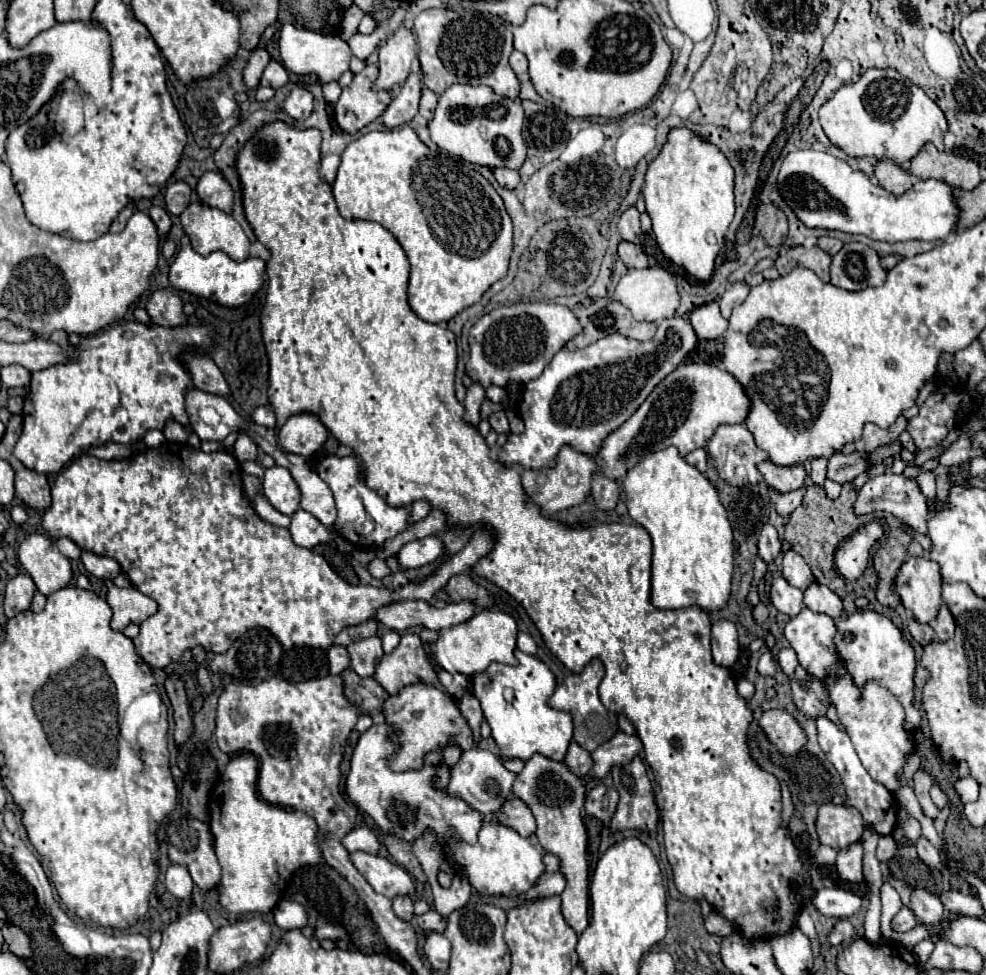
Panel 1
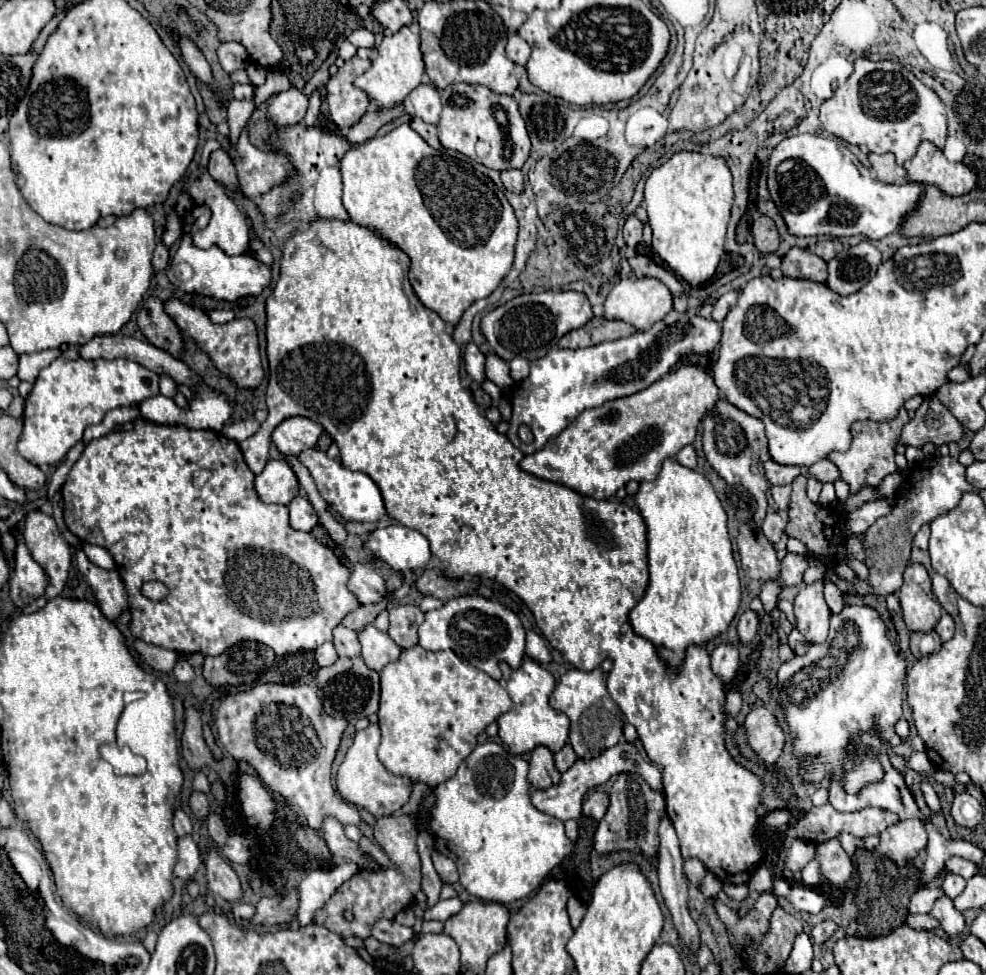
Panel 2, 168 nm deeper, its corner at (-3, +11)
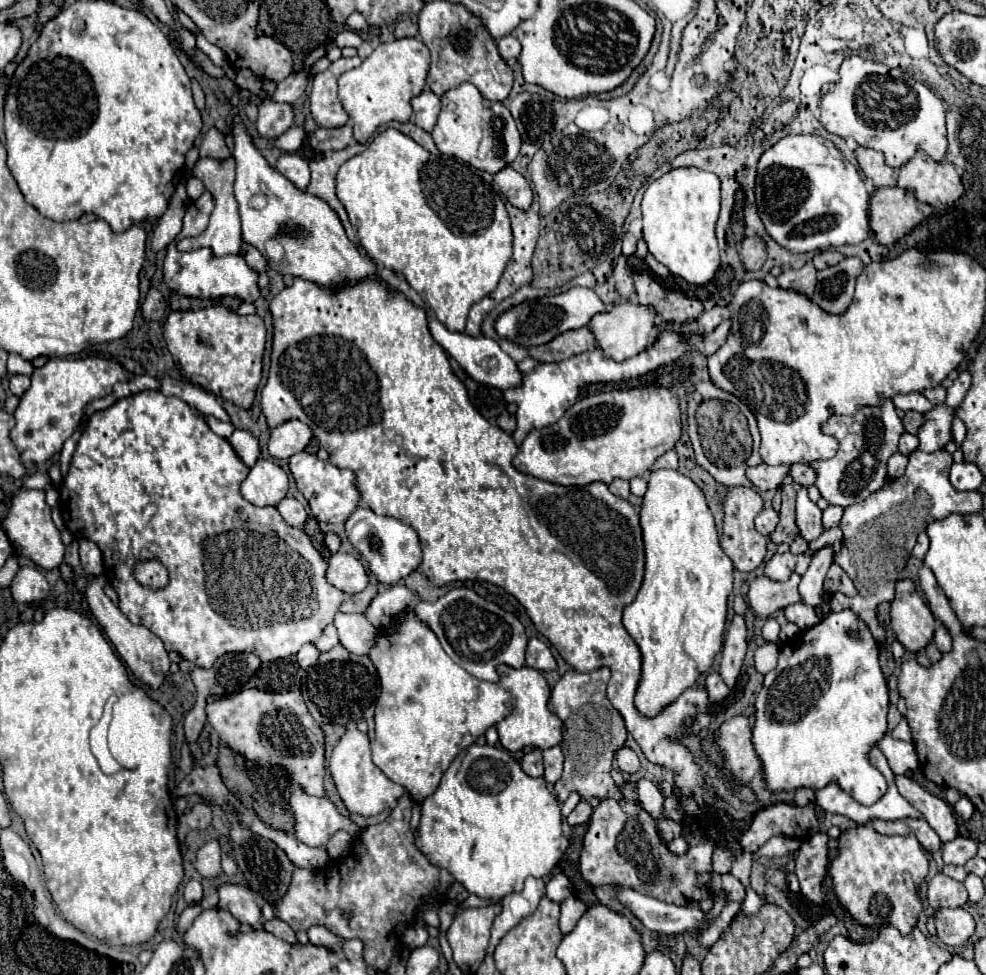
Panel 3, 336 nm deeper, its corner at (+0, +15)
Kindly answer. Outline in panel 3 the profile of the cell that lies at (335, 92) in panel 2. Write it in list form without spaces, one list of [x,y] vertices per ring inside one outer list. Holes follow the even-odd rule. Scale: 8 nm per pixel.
[[[359,56],[339,58],[337,62],[331,62],[331,66],[325,72],[319,72],[313,78],[309,100],[311,100],[311,114],[319,126],[339,128],[339,126],[347,124],[349,114],[345,112],[345,108],[337,96],[337,80],[343,72],[357,68],[359,64],[361,64]]]

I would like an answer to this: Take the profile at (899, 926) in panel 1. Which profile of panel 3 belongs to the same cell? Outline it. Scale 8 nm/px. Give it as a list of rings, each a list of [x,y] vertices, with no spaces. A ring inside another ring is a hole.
[[[937,874],[937,876],[933,876],[933,880],[927,886],[927,902],[933,908],[965,906],[967,904],[967,890],[961,882],[951,880],[945,874]]]

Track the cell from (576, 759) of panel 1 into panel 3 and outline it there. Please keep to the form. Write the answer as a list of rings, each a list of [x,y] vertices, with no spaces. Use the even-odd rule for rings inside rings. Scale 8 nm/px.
[[[559,746],[543,750],[543,764],[545,764],[545,780],[549,784],[555,784],[561,778],[563,772],[563,752]]]

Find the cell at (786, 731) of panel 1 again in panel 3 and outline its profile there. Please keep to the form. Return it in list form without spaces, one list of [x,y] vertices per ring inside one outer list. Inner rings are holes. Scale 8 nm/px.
[[[733,716],[719,728],[719,748],[725,756],[725,766],[739,784],[749,784],[761,768],[761,758],[751,742],[753,724],[747,716]]]

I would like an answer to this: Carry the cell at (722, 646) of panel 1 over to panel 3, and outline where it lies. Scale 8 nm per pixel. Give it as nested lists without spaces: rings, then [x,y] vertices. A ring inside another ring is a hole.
[[[709,672],[707,678],[705,678],[705,688],[709,692],[709,698],[713,702],[719,702],[723,700],[727,694],[729,694],[729,686],[725,684],[725,680],[721,678],[719,672]]]

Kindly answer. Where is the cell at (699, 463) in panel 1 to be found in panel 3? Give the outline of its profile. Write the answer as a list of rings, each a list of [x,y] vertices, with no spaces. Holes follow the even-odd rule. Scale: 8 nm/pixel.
[[[669,450],[669,452],[665,452],[655,464],[653,464],[653,468],[651,470],[657,470],[657,468],[679,468],[679,456],[677,456],[677,452],[675,450]]]

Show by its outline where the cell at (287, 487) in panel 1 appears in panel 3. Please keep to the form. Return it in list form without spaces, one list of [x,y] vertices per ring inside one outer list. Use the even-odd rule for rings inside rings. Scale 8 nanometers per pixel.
[[[259,458],[249,476],[241,484],[241,494],[255,506],[277,506],[289,490],[289,476],[285,470],[265,458]]]

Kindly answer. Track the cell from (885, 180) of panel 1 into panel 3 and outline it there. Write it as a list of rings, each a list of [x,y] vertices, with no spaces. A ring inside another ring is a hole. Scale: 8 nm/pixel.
[[[859,146],[859,148],[855,150],[855,156],[857,156],[857,162],[859,162],[863,174],[865,174],[867,178],[871,178],[877,188],[897,186],[897,172],[895,172],[891,166],[885,164],[883,152],[877,152],[877,150]]]

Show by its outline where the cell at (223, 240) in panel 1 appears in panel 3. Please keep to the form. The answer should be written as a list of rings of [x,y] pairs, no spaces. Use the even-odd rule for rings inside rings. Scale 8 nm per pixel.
[[[199,158],[193,168],[189,170],[187,174],[189,178],[199,178],[203,182],[203,186],[213,194],[213,200],[215,200],[215,210],[211,214],[211,220],[209,220],[209,226],[207,230],[203,230],[199,236],[193,236],[193,238],[183,238],[177,242],[177,248],[181,252],[187,252],[187,250],[195,250],[195,248],[203,248],[203,246],[209,246],[213,250],[215,256],[227,256],[227,254],[239,254],[239,248],[241,248],[241,218],[239,218],[239,208],[237,208],[237,200],[235,200],[235,194],[233,194],[233,180],[235,180],[235,162],[229,158],[225,162],[219,162],[219,160],[213,160],[213,158]]]

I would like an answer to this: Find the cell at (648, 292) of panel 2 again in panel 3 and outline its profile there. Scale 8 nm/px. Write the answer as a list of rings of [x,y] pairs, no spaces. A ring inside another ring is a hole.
[[[619,300],[613,304],[611,310],[595,314],[589,322],[591,330],[595,332],[597,346],[611,356],[613,360],[627,360],[635,354],[639,354],[647,344],[653,340],[655,334],[655,308],[653,306],[643,306],[643,304],[633,304],[629,300]]]

